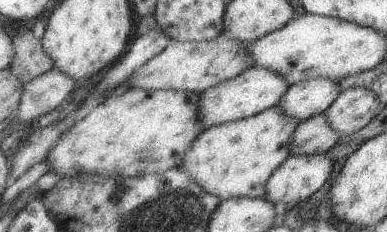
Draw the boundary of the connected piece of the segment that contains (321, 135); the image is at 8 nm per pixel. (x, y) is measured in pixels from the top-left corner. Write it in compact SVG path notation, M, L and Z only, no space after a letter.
M324 113L299 123L293 136L290 156L332 153L332 148L342 137L329 125Z

